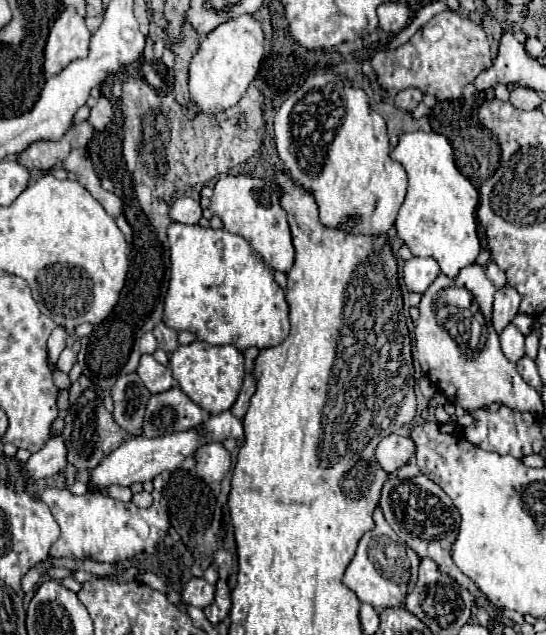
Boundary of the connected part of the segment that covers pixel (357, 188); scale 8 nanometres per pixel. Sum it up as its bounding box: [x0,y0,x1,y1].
[274,74,406,238]

